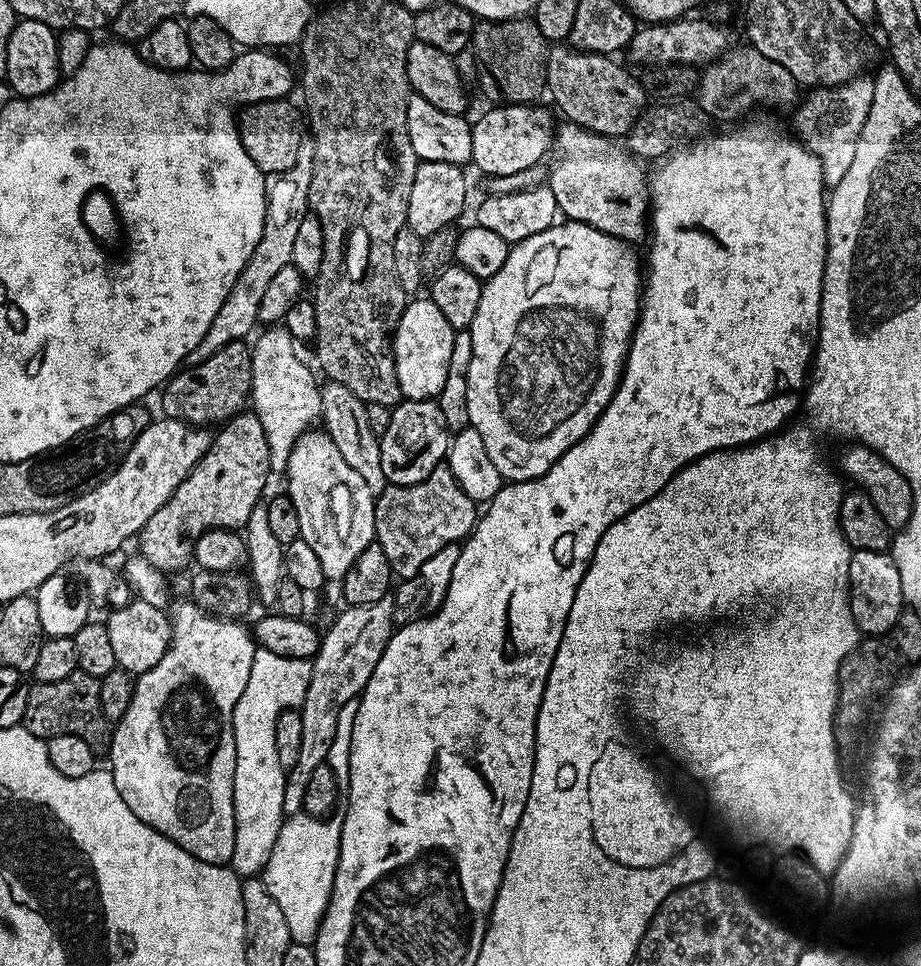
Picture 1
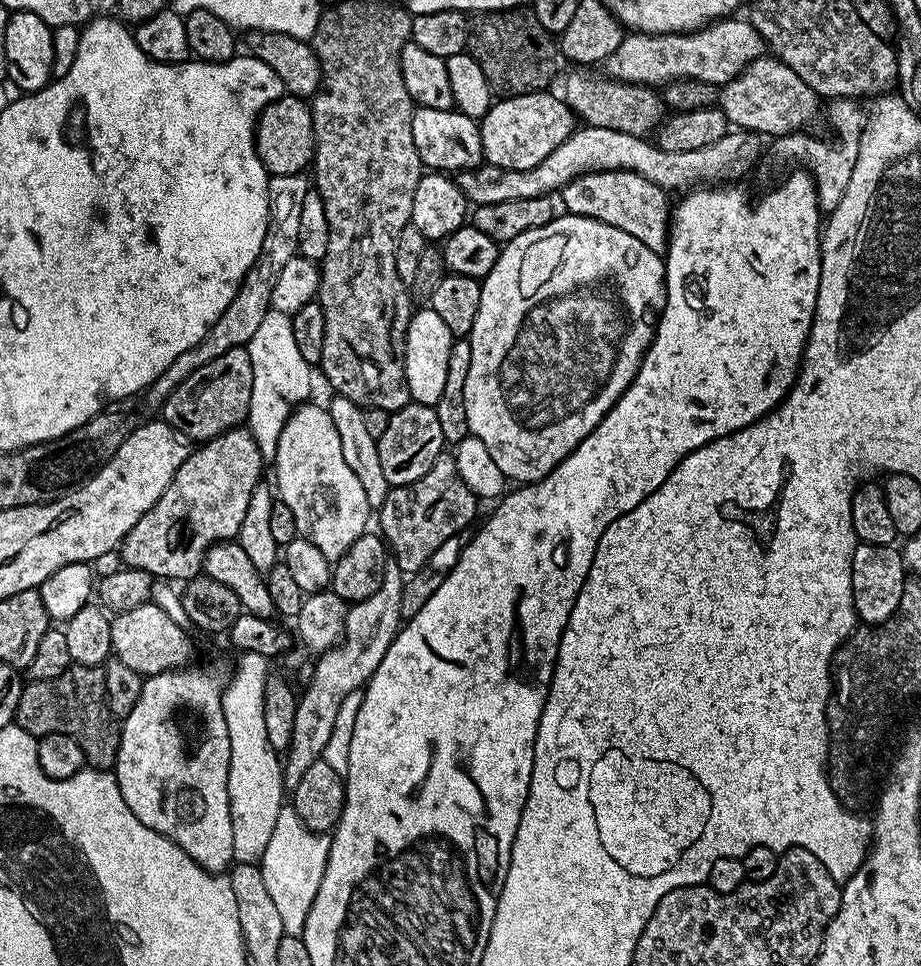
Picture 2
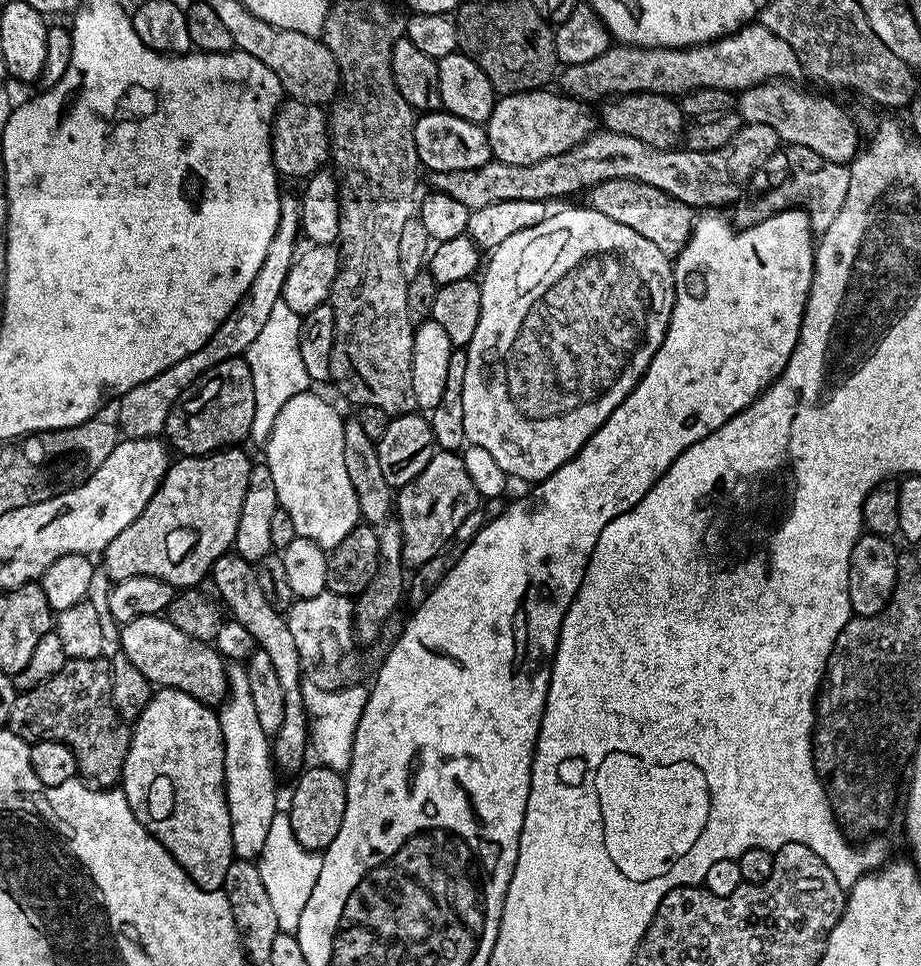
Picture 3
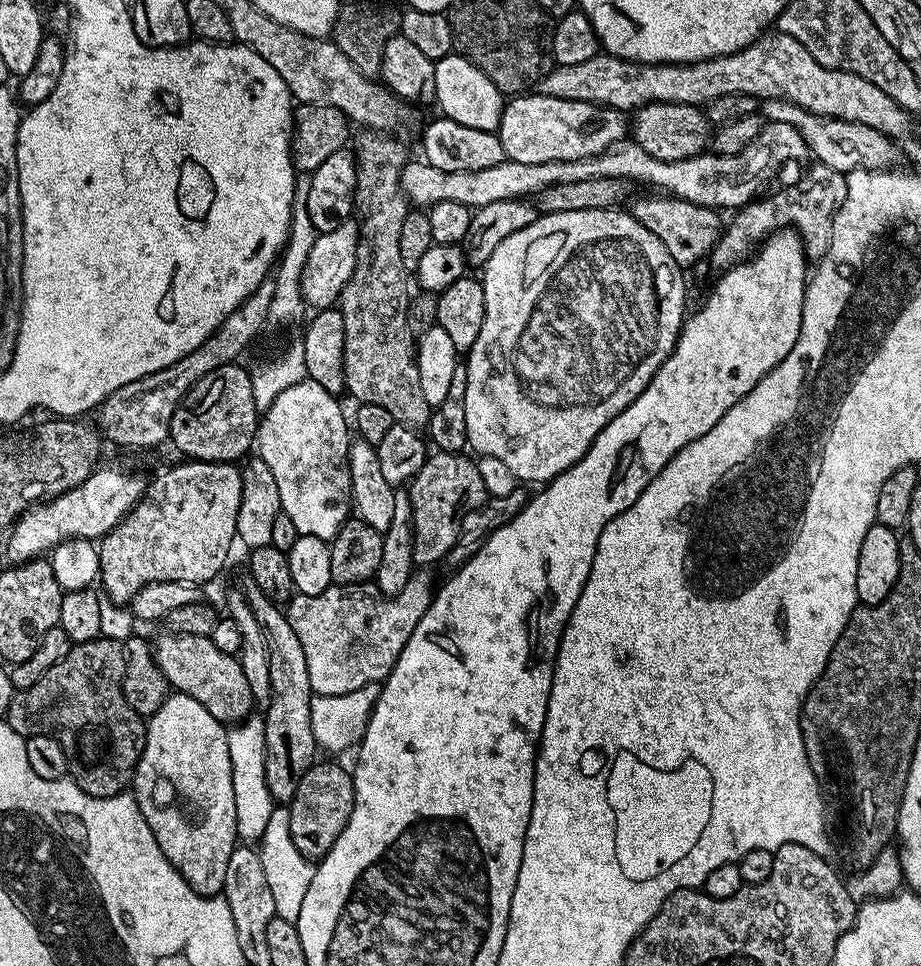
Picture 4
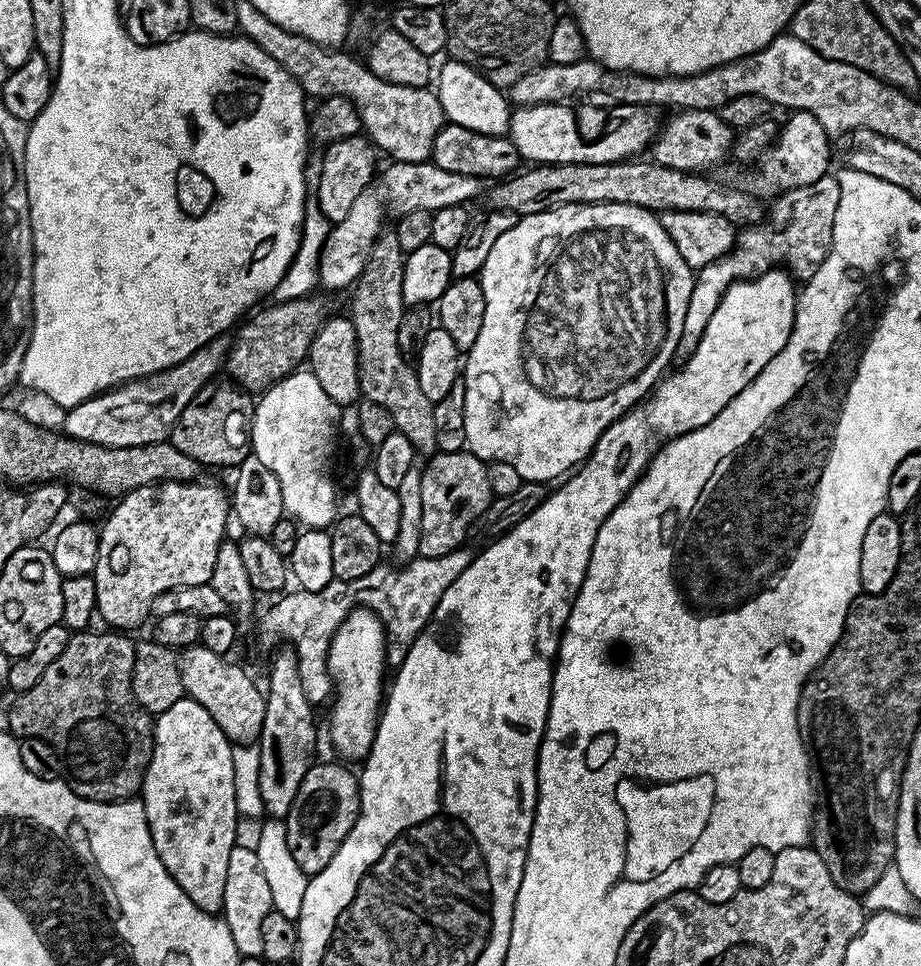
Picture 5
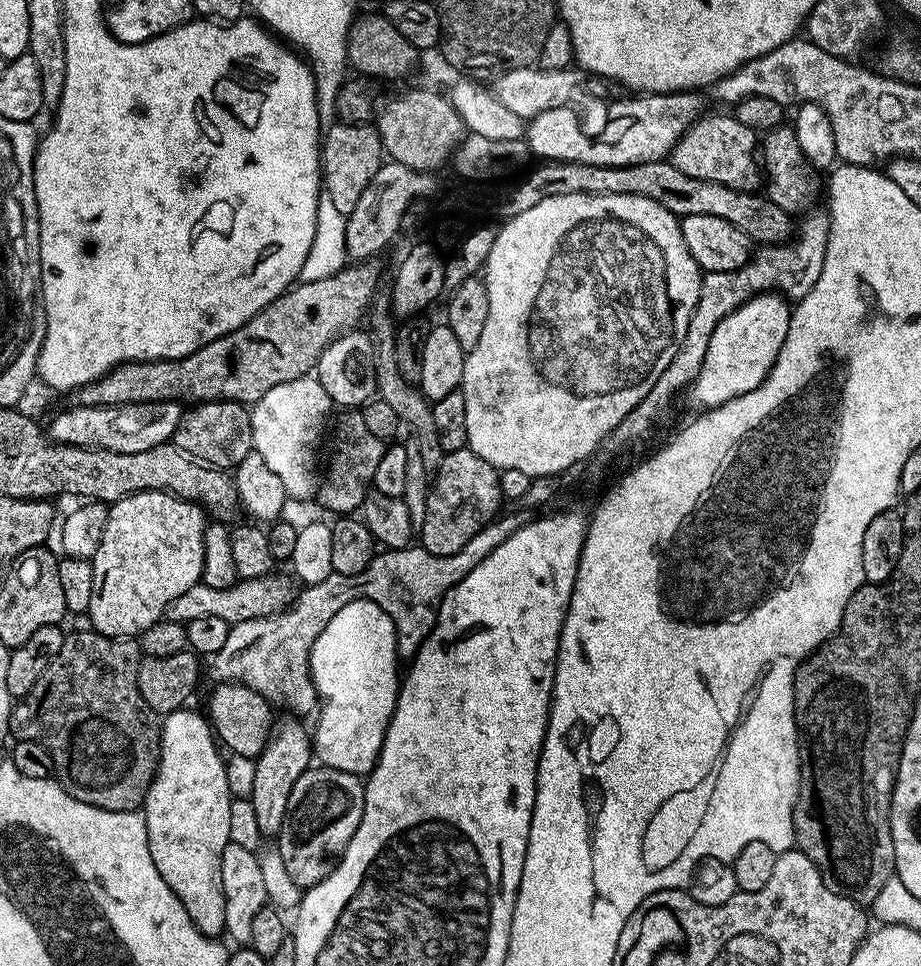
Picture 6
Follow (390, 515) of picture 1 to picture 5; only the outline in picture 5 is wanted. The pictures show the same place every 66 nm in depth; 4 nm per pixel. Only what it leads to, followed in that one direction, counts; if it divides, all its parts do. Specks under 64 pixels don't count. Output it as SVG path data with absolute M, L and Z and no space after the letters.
M470 451L441 452L431 457L422 468L422 542L420 543L420 555L426 558L442 558L461 547L468 536L468 531L473 531L474 525L479 521L490 506L493 499L490 486L490 474L488 464L480 460Z

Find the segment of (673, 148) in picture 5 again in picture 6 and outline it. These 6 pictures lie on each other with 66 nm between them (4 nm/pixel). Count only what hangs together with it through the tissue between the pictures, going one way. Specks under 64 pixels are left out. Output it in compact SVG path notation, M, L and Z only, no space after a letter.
M705 114L692 125L682 139L676 143L672 151L670 162L682 174L690 174L690 178L706 178L706 182L718 182L722 186L730 186L739 192L756 192L762 184L762 164L758 159L758 132L750 126L742 126L735 115L711 116Z

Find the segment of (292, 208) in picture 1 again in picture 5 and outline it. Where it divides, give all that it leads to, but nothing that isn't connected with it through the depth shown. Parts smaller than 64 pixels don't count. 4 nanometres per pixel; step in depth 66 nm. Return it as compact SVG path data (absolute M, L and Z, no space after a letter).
M227 335L216 336L202 346L190 358L173 363L163 372L141 378L119 388L101 392L86 402L67 409L63 413L63 435L87 444L101 444L107 448L162 444L171 437L172 427L178 422L182 410L213 379L216 371L228 363L230 340Z

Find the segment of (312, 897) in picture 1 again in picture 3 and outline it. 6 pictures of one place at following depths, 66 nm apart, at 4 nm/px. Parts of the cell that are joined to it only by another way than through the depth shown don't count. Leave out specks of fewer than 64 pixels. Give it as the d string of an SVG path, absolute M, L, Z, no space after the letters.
M277 810L274 822L270 822L270 830L266 833L266 846L262 846L258 863L262 882L266 882L266 890L274 902L274 914L278 917L280 931L294 934L298 930L298 921L302 919L302 909L314 890L314 882L318 882L318 870L322 870L321 853L302 847L294 836L287 811Z

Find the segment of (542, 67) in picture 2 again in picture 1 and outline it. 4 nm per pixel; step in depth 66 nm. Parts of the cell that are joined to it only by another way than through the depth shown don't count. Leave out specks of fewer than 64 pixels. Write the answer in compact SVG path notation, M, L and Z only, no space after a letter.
M516 16L513 20L480 20L476 25L474 34L472 35L472 43L470 45L470 51L473 56L476 57L476 63L481 69L484 68L488 71L488 76L490 79L496 83L496 88L500 91L501 101L504 104L535 104L541 98L540 95L545 95L546 85L548 79L546 78L546 66L548 65L548 49L550 47L550 41L548 41L545 36L542 34L542 30L538 30L535 19L525 18L522 16Z

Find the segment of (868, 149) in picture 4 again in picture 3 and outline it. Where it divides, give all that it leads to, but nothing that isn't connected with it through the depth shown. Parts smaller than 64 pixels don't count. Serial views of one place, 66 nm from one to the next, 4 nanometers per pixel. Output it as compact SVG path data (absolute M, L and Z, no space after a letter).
M767 80L753 88L747 88L738 96L738 115L744 124L757 124L758 126L770 126L780 135L785 145L805 148L814 154L818 154L824 160L848 164L855 159L861 149L860 136L853 120L832 100L826 96L815 96L804 88L799 88L796 82L783 80Z

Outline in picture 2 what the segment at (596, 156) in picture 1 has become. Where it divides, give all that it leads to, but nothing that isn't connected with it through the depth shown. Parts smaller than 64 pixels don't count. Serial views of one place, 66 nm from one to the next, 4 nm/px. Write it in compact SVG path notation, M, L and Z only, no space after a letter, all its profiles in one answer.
M587 172L584 176L574 178L565 188L560 189L559 199L564 199L563 211L570 216L585 216L598 222L606 222L606 226L618 226L618 230L626 230L626 234L634 234L642 246L650 246L650 250L663 253L668 247L670 231L669 193L663 188L654 186L654 182L646 182L642 174L633 172Z

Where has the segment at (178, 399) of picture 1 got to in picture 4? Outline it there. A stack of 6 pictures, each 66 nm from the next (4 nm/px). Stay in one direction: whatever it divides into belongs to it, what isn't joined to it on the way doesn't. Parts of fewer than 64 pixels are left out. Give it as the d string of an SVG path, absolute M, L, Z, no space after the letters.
M237 362L210 370L184 396L170 422L170 444L188 460L240 462L257 443L258 413L251 371Z

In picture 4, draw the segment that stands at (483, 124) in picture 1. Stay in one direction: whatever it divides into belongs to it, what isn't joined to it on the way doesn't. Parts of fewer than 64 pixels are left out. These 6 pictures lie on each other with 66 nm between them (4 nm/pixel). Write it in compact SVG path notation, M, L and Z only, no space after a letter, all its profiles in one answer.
M516 94L505 103L498 135L505 157L514 162L581 160L597 156L629 135L630 124L618 108L570 102L539 94Z

